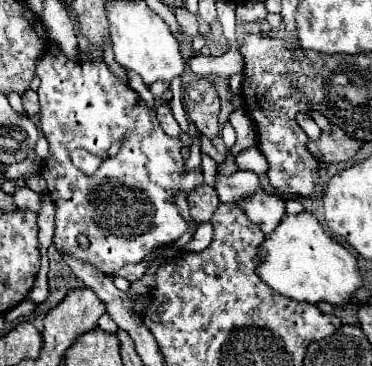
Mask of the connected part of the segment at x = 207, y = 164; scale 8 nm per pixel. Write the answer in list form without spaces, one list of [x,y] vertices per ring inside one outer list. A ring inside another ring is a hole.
[[[202,153],[201,168],[205,183],[214,186],[216,176],[218,176],[218,164],[216,164],[216,162],[214,162],[210,156]]]

